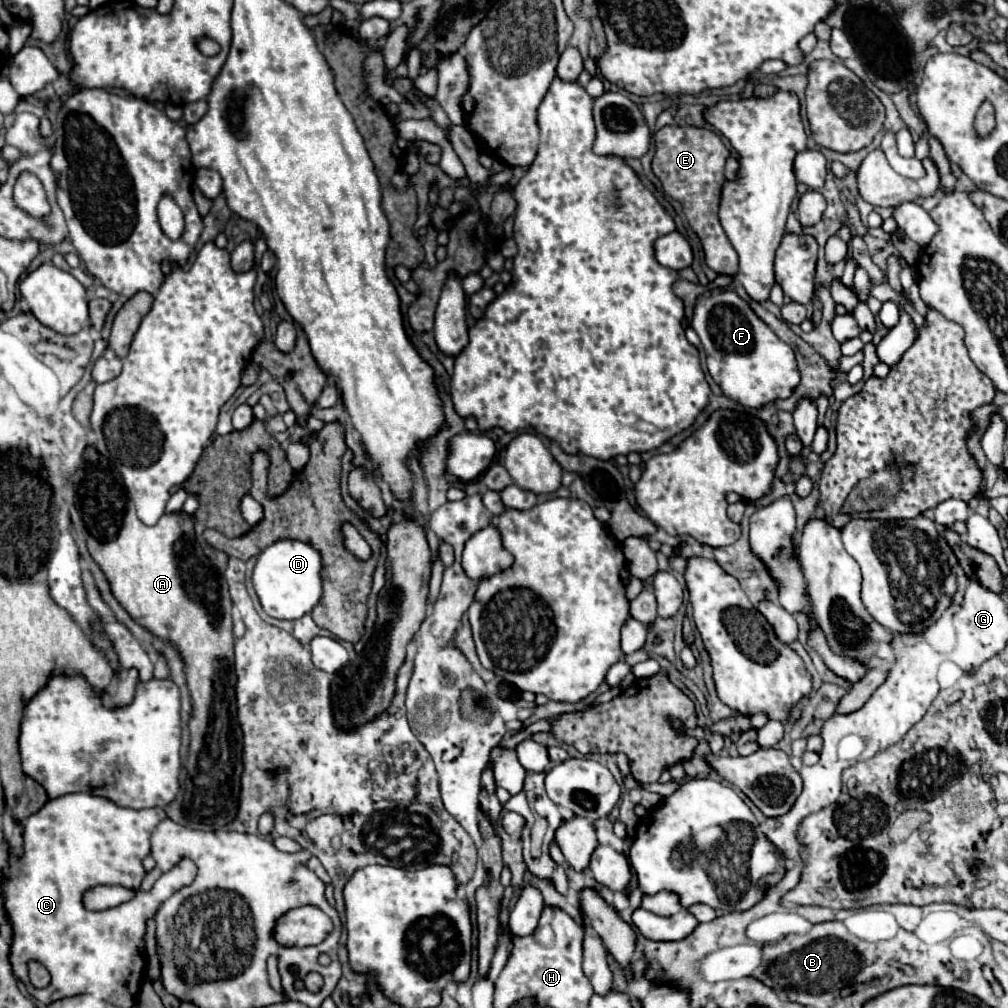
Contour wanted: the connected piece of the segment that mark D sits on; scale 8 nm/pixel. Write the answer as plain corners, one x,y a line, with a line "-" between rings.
281,539
269,545
255,563
253,585
267,615
275,619
299,619
321,599
321,555
311,543

